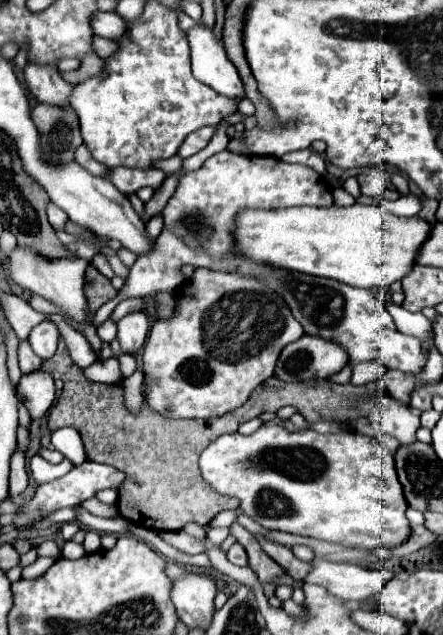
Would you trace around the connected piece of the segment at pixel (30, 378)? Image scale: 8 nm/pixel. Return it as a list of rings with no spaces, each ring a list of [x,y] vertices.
[[[35,371],[31,375],[21,375],[17,393],[27,407],[31,419],[41,419],[55,401],[55,383],[45,371]]]

